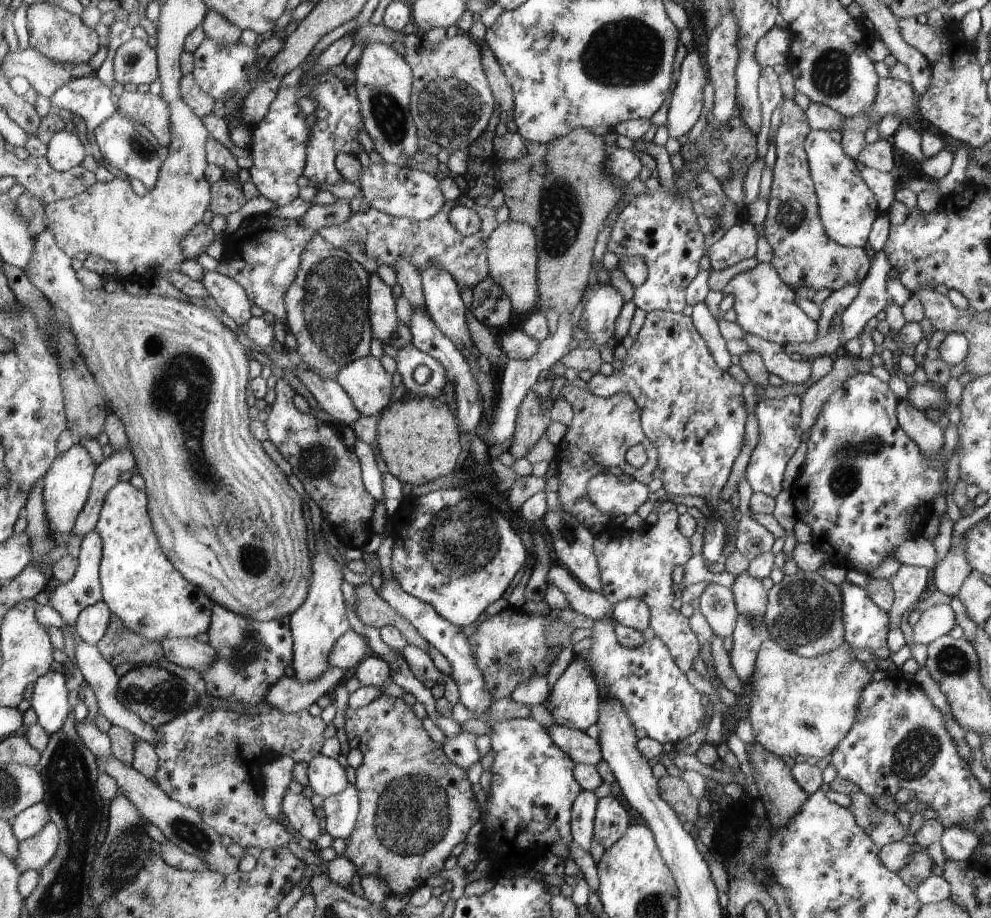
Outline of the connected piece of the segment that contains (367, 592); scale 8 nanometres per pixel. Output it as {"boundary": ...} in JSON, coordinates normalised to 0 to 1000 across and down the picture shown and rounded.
{"boundary":[[[372,635],[363,636],[358,642],[358,667],[365,680],[381,686],[385,682],[398,682],[403,688],[406,688],[412,703],[420,704],[431,710],[434,702],[428,696],[428,693],[412,678],[412,673],[406,673],[390,654],[385,654],[380,643],[377,643]]]}

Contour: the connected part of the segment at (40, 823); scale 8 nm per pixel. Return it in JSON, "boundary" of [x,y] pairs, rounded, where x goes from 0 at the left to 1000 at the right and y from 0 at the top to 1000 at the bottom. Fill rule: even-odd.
{"boundary":[[[41,873],[20,885],[10,895],[13,899],[13,906],[21,917],[37,910],[51,893],[52,887],[49,885],[49,878]]]}

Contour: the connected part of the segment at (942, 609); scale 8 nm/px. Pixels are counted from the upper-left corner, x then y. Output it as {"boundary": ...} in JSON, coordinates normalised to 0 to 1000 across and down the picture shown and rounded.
{"boundary":[[[957,658],[940,660],[932,666],[928,675],[921,683],[920,700],[927,703],[936,703],[950,695],[958,692],[959,686],[965,680],[964,668]]]}

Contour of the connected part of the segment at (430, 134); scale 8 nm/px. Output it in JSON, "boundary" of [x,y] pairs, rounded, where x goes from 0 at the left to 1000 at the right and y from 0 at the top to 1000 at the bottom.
{"boundary":[[[386,25],[369,26],[357,36],[357,46],[368,48],[382,45],[396,48],[401,44],[410,51],[410,65],[418,70],[418,93],[416,111],[413,113],[417,132],[420,133],[424,148],[444,157],[452,166],[470,163],[492,137],[501,111],[494,100],[492,81],[489,80],[485,51],[469,35],[463,35],[458,41],[450,41],[448,46],[434,47],[427,39],[406,38],[393,33]]]}

